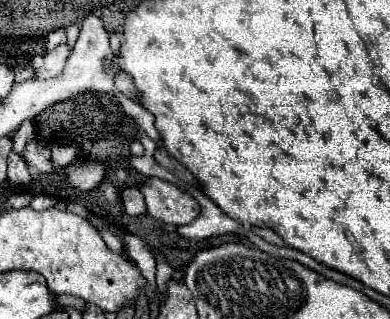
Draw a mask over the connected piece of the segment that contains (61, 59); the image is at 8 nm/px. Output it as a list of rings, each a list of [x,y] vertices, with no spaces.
[[[60,44],[54,50],[46,52],[44,66],[36,72],[36,76],[40,76],[40,78],[56,78],[56,76],[60,76],[62,68],[66,66],[66,60],[68,60],[70,52],[72,52],[72,46],[68,46],[68,44]]]

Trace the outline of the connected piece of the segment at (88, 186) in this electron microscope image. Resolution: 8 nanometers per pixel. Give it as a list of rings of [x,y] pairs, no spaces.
[[[76,162],[64,168],[68,172],[68,182],[74,188],[80,190],[92,190],[100,184],[104,178],[104,166],[102,164],[90,164],[90,162]]]

